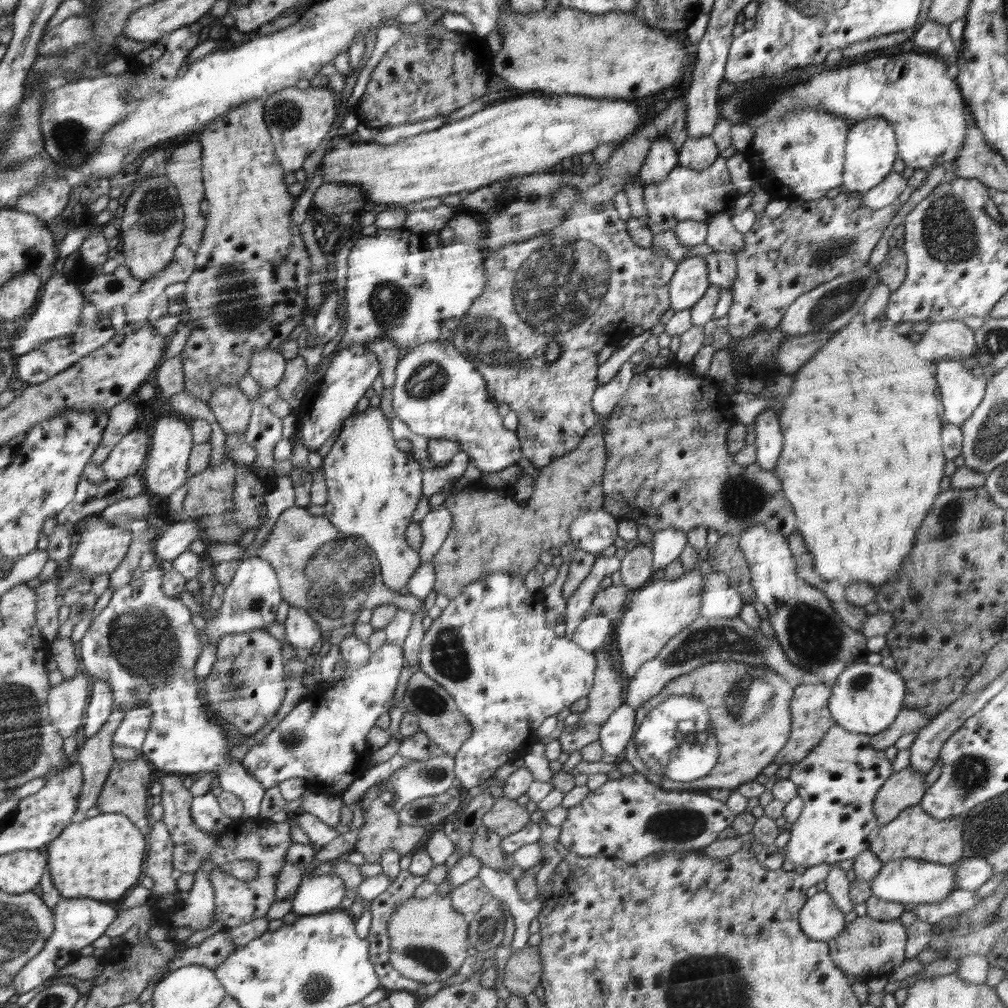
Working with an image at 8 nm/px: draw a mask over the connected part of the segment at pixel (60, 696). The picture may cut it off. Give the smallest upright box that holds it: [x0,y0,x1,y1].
[48,672,88,738]

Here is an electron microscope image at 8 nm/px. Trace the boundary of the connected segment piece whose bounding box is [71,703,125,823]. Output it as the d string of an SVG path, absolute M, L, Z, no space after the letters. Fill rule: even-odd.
M114 703L102 728L94 736L81 741L76 750L73 761L82 768L83 785L72 823L86 820L86 812L96 805L98 795L115 759L111 748L113 734L124 717L125 710Z

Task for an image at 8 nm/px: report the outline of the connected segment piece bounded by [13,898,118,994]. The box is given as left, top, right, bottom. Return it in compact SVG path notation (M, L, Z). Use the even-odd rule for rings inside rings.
M63 898L52 909L53 933L46 940L44 949L16 974L13 983L16 994L26 994L26 992L48 981L48 979L56 978L56 973L60 972L64 966L82 957L80 954L82 948L92 945L97 938L105 934L108 926L116 920L118 913L112 906L92 898L74 898L74 900L64 900Z

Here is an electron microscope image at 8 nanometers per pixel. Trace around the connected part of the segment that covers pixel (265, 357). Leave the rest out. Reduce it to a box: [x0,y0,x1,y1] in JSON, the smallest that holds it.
[249,347,286,389]

